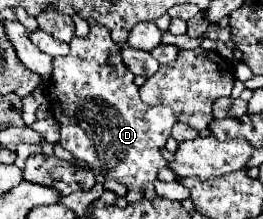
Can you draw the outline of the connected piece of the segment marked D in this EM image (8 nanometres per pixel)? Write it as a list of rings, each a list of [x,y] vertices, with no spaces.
[[[89,19],[89,33],[85,37],[73,37],[69,41],[69,55],[55,57],[53,59],[53,73],[51,73],[51,87],[49,87],[49,101],[53,107],[55,119],[61,123],[61,139],[59,145],[69,151],[81,165],[91,167],[95,171],[101,171],[119,183],[129,185],[131,183],[155,183],[161,169],[167,167],[167,161],[163,157],[165,141],[171,137],[171,129],[177,123],[173,111],[169,107],[151,107],[145,105],[139,97],[139,87],[133,83],[135,75],[129,71],[129,67],[123,63],[121,57],[121,45],[113,43],[111,31],[97,23],[95,19]]]

